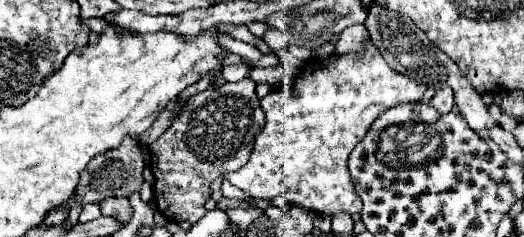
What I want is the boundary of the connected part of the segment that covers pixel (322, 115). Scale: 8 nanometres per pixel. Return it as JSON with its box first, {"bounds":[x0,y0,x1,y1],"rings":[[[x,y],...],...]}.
{"bounds":[212,45,424,215],"rings":[[[368,45],[360,55],[332,55],[328,59],[310,59],[292,85],[272,89],[260,101],[266,113],[266,125],[256,137],[250,161],[238,171],[226,173],[214,181],[212,191],[216,193],[220,189],[220,183],[226,179],[254,199],[276,199],[278,195],[284,195],[290,205],[304,207],[318,215],[334,215],[338,211],[346,211],[350,215],[360,213],[362,201],[358,201],[358,193],[354,193],[354,183],[350,181],[348,155],[370,129],[376,117],[394,105],[420,101],[424,91],[424,85],[392,71],[374,45]]]}

